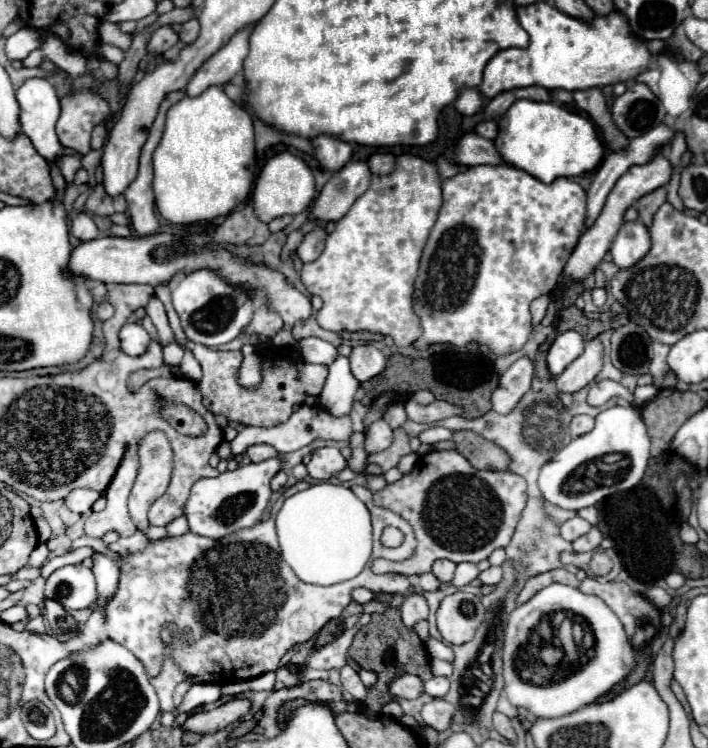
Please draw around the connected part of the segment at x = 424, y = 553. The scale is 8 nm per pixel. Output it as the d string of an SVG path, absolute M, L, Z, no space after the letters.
M431 451L419 457L409 475L373 493L373 503L401 515L415 531L417 549L405 561L373 559L373 573L421 575L437 559L479 563L495 549L505 549L527 503L527 483L513 471L477 471L457 451Z

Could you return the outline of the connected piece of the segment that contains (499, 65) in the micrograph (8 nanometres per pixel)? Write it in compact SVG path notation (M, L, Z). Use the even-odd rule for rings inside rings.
M535 1L525 7L517 5L515 13L517 13L519 25L529 33L531 43L527 49L503 49L485 65L483 81L481 81L479 89L489 99L493 99L501 91L529 87L529 85L541 85L545 89L577 91L577 89L615 85L619 81L627 83L627 81L635 79L637 73L643 73L645 69L649 69L649 65L653 61L653 53L649 51L649 43L633 37L633 33L629 29L629 19L619 9L613 9L607 15L595 15L593 21L581 21L577 17L569 17L569 15L561 13L549 1Z

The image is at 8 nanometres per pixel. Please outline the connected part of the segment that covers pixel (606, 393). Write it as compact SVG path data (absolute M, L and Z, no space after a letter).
M611 379L593 383L589 389L587 403L593 407L599 407L599 405L605 405L611 397L627 397L627 401L633 403L633 393L627 387L623 387L619 381L611 381Z

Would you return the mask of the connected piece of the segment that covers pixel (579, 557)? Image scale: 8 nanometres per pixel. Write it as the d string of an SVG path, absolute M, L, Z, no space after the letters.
M563 553L561 559L563 563L575 563L579 569L585 569L589 573L589 561L591 561L593 553Z

